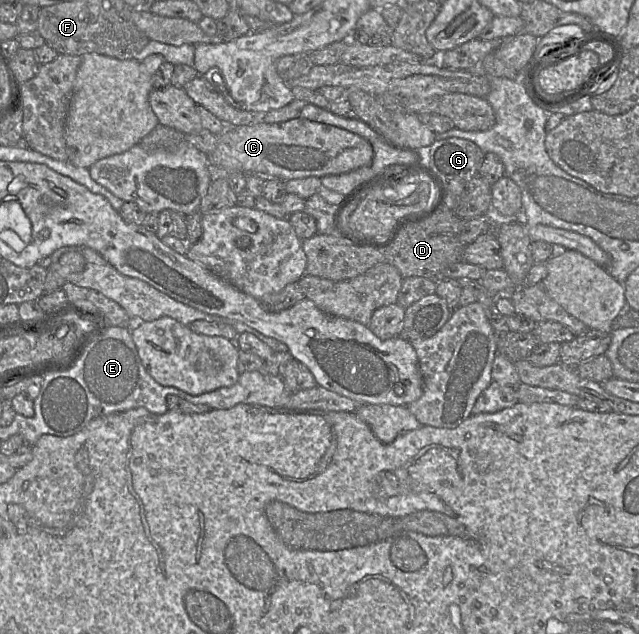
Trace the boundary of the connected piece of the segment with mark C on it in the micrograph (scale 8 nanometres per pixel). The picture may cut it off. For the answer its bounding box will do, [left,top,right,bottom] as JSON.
[207,117,373,181]

